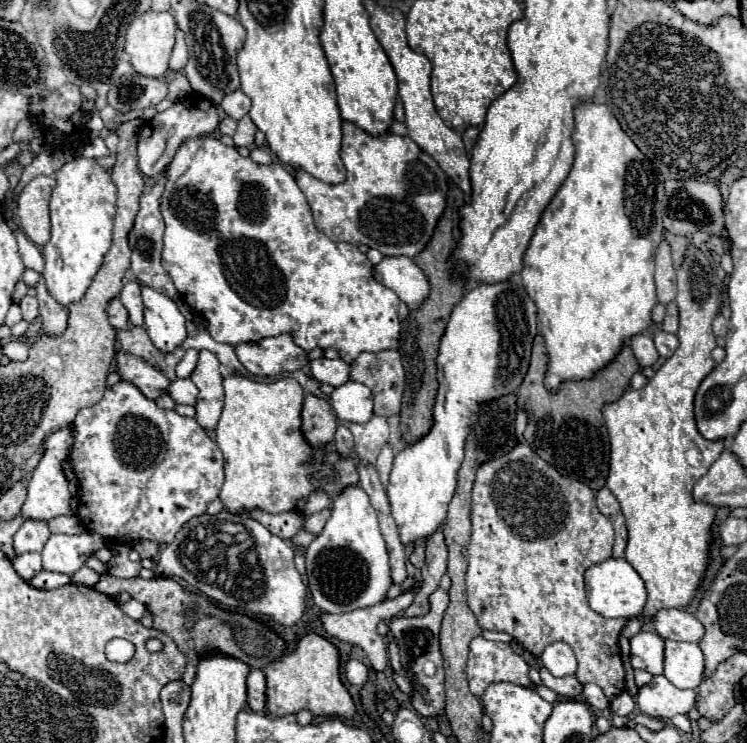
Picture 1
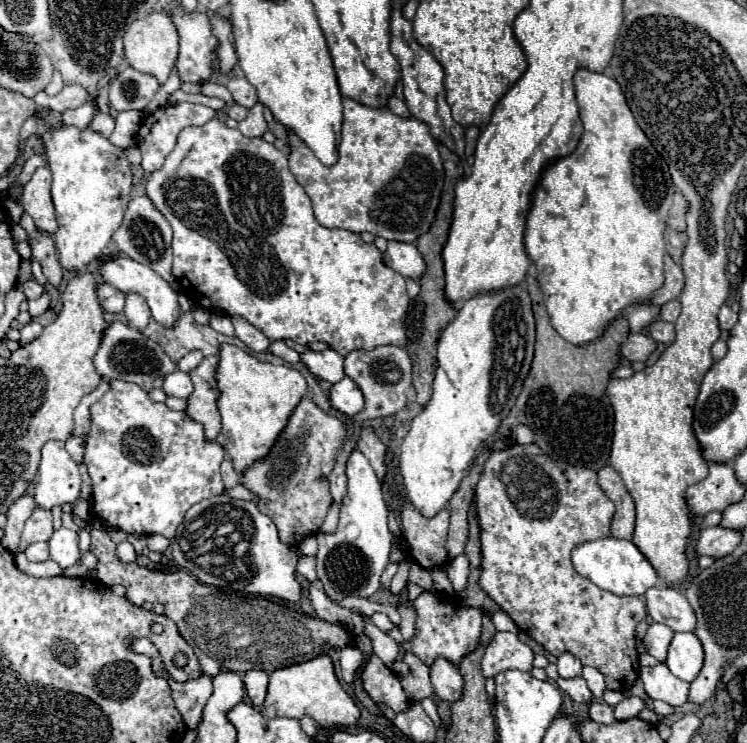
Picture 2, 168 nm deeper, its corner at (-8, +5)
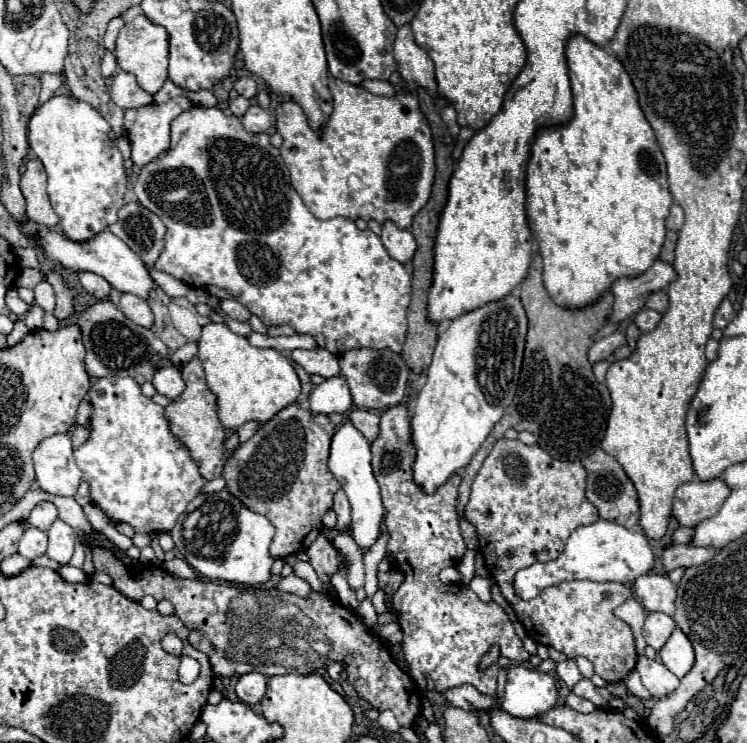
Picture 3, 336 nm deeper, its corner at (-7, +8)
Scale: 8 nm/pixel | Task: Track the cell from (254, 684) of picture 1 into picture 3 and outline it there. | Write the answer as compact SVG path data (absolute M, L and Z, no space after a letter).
M246 673L236 683L236 695L246 705L256 705L264 697L266 677L262 673Z

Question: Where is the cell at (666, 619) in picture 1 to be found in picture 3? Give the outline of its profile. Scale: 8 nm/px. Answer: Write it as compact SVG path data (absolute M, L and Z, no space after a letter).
M640 575L632 583L636 599L648 611L664 611L668 615L674 613L674 599L676 599L676 585L666 575Z

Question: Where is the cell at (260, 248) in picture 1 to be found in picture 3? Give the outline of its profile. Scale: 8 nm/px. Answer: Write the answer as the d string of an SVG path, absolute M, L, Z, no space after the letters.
M192 107L192 109L184 111L184 113L180 113L180 117L176 117L172 121L170 149L166 153L162 153L160 157L152 159L148 165L144 165L140 169L138 179L134 183L134 193L138 197L138 203L144 205L146 209L150 209L152 213L156 213L162 219L162 223L166 225L164 251L160 253L160 257L156 259L156 265L154 265L158 271L164 271L164 273L180 279L188 287L202 287L202 285L224 287L242 305L246 305L250 309L250 313L258 315L260 321L266 327L270 327L270 325L290 325L296 333L312 335L316 339L318 347L328 349L334 355L340 355L350 341L356 347L368 347L368 349L378 349L378 351L390 349L394 353L402 351L404 337L406 337L406 307L410 303L410 275L408 275L408 271L404 269L402 263L398 263L396 259L392 259L388 255L388 251L386 251L384 243L380 241L380 237L376 233L372 233L370 229L358 229L354 225L354 221L348 219L348 217L332 217L332 219L326 219L326 221L316 219L306 209L306 205L302 203L302 199L294 191L294 187L290 185L288 167L282 161L280 151L270 143L268 133L258 133L258 135L246 133L236 115L224 115L218 107L210 107L210 109Z

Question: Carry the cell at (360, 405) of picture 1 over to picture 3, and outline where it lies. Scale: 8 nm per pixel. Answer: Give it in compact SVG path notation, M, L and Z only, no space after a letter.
M342 375L324 379L320 385L316 385L314 393L310 393L308 397L308 403L314 415L342 415L354 405L348 383Z

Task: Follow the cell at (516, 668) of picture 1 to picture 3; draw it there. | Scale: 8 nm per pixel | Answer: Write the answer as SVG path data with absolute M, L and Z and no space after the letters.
M398 403L384 409L380 417L380 433L376 441L372 441L372 469L386 509L386 557L392 557L392 565L396 567L408 563L408 567L398 567L404 573L404 583L392 595L392 607L402 625L402 647L404 657L410 663L410 675L418 685L420 679L424 681L424 675L428 675L440 693L452 687L474 685L480 693L494 695L498 665L490 665L488 669L478 667L490 647L498 645L500 655L512 661L530 659L530 653L522 647L512 621L500 605L480 601L470 587L448 587L438 579L442 568L458 564L466 553L456 511L460 475L452 475L440 489L436 489L436 493L424 493L412 477L414 459L416 449L412 445L408 405Z

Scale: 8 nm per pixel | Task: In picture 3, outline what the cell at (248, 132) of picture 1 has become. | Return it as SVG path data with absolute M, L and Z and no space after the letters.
M252 105L242 117L242 125L248 133L264 133L272 129L272 115L260 105Z

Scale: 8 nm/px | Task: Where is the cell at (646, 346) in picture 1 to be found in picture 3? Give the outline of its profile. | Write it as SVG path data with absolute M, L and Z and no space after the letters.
M616 331L616 333L612 333L612 335L608 335L608 337L604 337L604 339L600 339L600 341L596 341L596 343L590 345L590 349L588 349L588 361L590 363L606 361L614 353L614 349L622 347L624 343L626 343L624 333Z

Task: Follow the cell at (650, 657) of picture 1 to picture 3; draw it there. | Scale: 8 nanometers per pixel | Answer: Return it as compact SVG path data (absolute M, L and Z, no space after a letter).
M648 613L646 623L644 623L644 639L646 639L648 645L652 645L656 651L660 651L674 629L676 629L676 623L670 615Z

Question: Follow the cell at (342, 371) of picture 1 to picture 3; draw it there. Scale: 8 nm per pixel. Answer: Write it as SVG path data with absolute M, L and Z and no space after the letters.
M294 349L290 353L292 361L298 363L306 373L316 373L316 375L322 375L322 377L334 377L334 375L340 375L340 367L338 367L338 357L332 355L330 351L326 349L312 349L312 351L306 351L306 349Z

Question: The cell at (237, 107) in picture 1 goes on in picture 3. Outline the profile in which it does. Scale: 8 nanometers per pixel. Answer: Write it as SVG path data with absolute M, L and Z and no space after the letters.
M250 75L240 77L240 79L234 83L234 89L236 89L236 91L242 95L242 97L252 99L252 97L256 95L256 81L254 81Z

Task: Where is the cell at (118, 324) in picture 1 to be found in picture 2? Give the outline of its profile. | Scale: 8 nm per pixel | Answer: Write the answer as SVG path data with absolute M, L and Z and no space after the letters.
M103 282L103 284L99 284L97 294L99 294L101 306L103 306L105 312L111 312L111 314L121 314L123 312L123 308L125 308L125 294L121 290L117 290L111 284Z

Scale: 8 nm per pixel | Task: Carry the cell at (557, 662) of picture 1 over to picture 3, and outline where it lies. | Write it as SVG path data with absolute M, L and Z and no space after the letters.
M566 659L566 661L558 663L556 673L558 673L558 677L560 677L570 689L582 679L582 675L580 675L580 671L578 671L578 667L576 667L576 663L574 663L572 659Z

